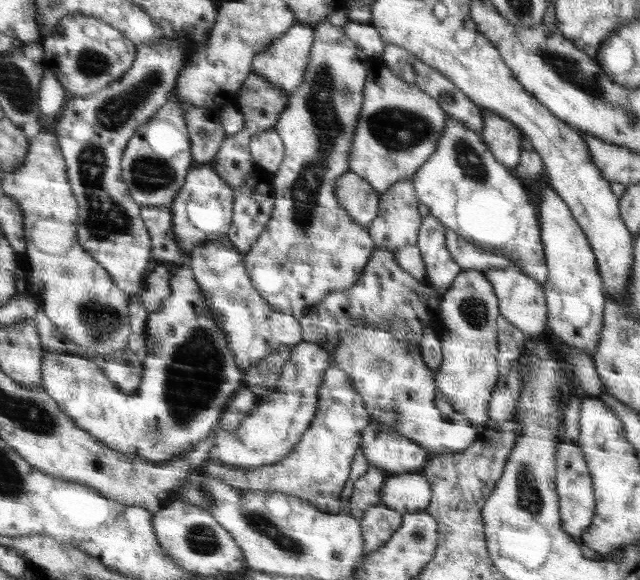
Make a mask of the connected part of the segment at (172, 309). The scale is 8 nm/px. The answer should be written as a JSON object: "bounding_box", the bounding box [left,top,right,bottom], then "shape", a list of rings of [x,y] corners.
{"bounding_box":[41,265,244,463],"shape":[[[188,265],[178,267],[175,278],[171,280],[171,295],[159,311],[150,314],[145,341],[147,356],[142,361],[142,380],[140,386],[130,394],[121,391],[112,381],[107,380],[100,367],[81,354],[44,354],[41,365],[42,386],[47,389],[48,395],[55,397],[60,408],[71,416],[80,428],[92,433],[106,446],[121,453],[135,452],[144,459],[160,463],[160,460],[170,460],[176,458],[176,455],[195,450],[200,442],[210,436],[210,430],[219,424],[218,420],[222,420],[220,414],[226,408],[232,392],[240,388],[244,372],[236,364],[223,326],[208,307]]]}

